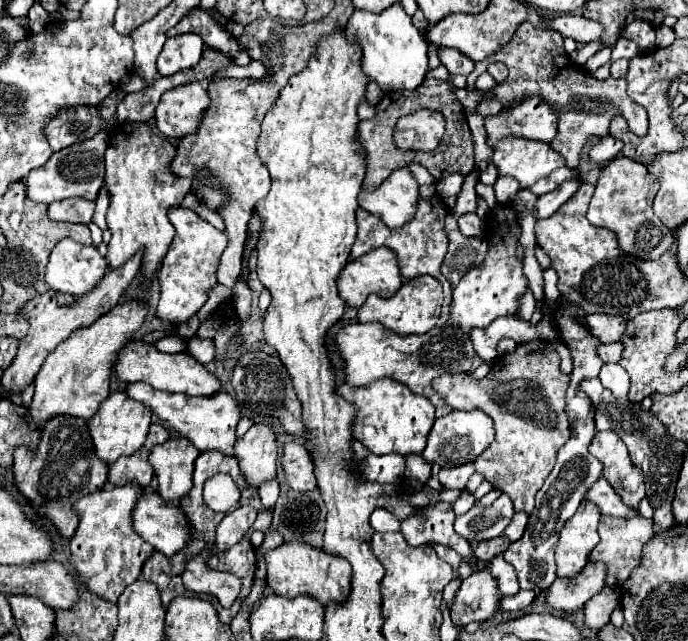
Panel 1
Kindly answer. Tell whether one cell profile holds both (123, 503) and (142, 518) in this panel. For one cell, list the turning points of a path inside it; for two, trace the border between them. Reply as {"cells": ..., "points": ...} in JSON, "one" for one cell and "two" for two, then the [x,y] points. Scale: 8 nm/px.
{"cells":"two","points":[[147,491],[138,500],[133,513],[133,525],[136,532],[145,541],[148,541],[150,545],[155,547],[156,552]]}

